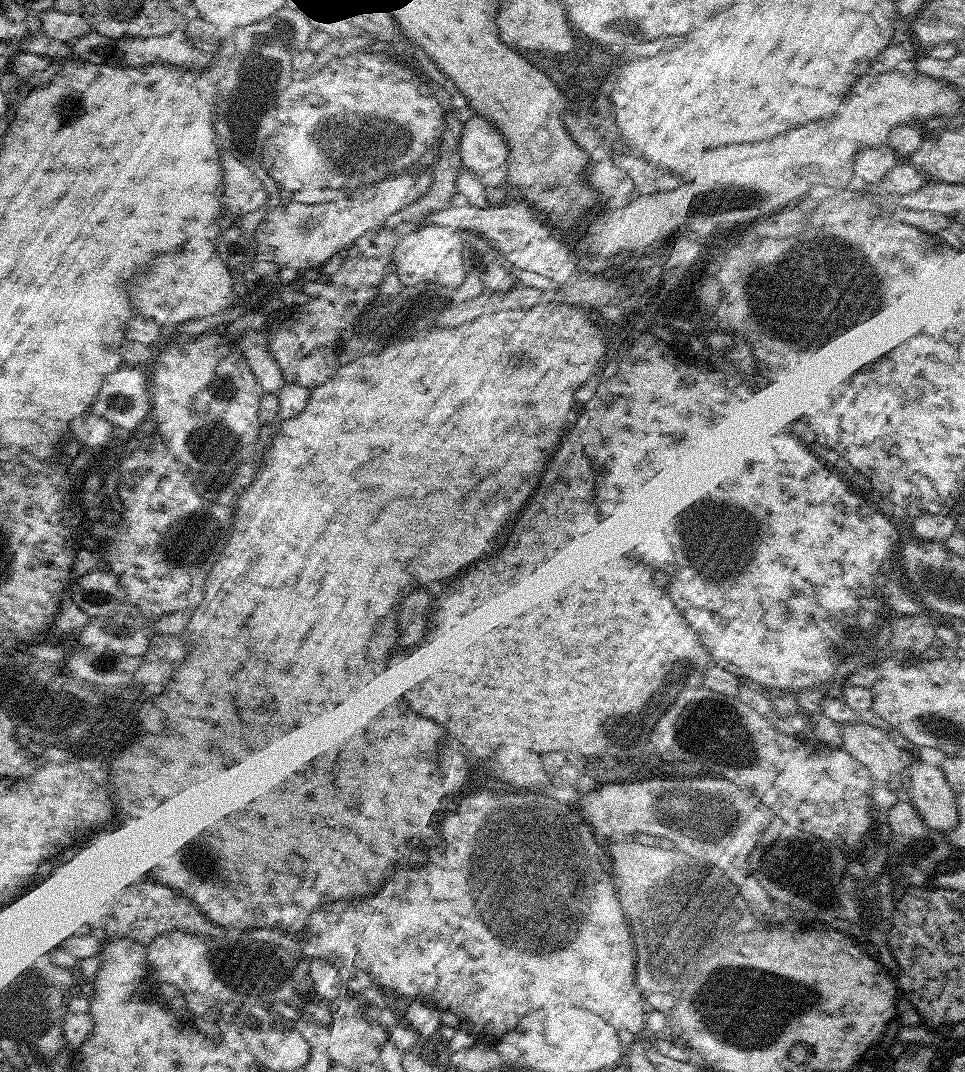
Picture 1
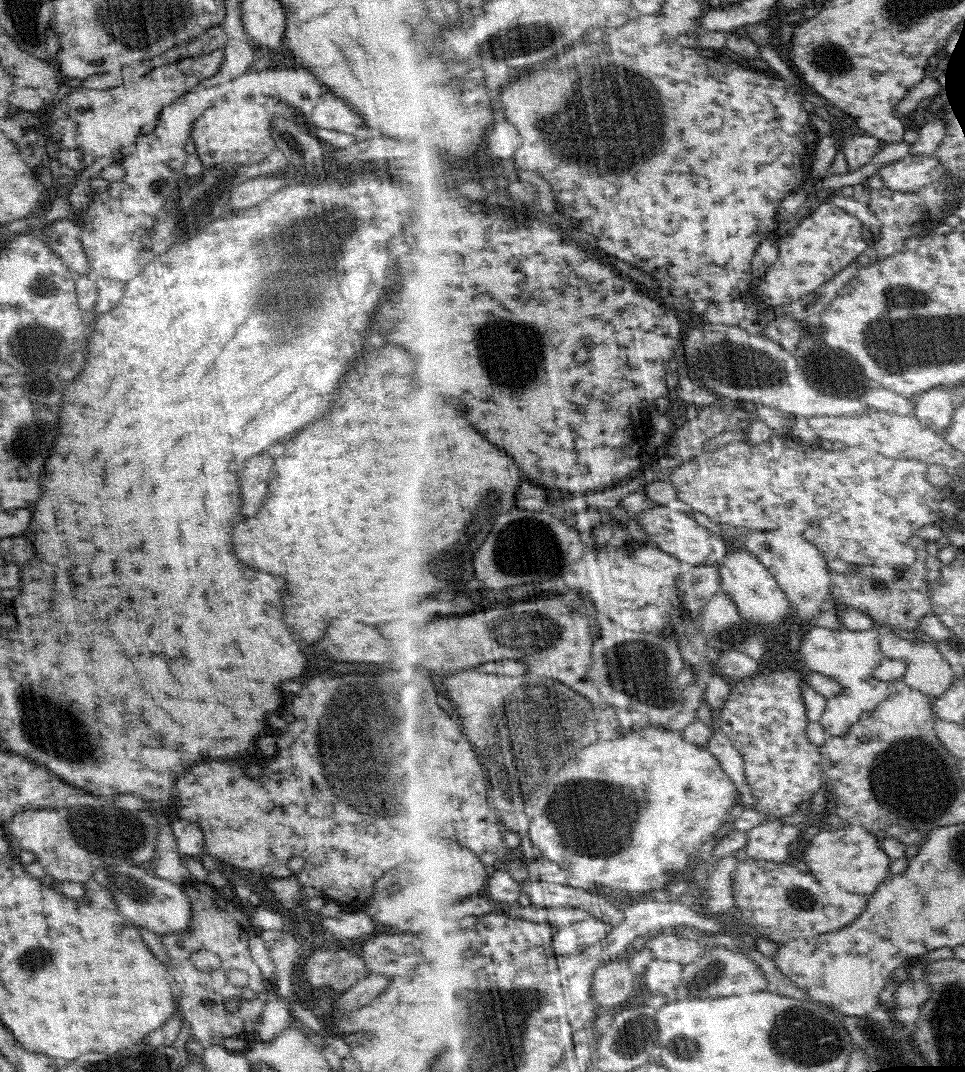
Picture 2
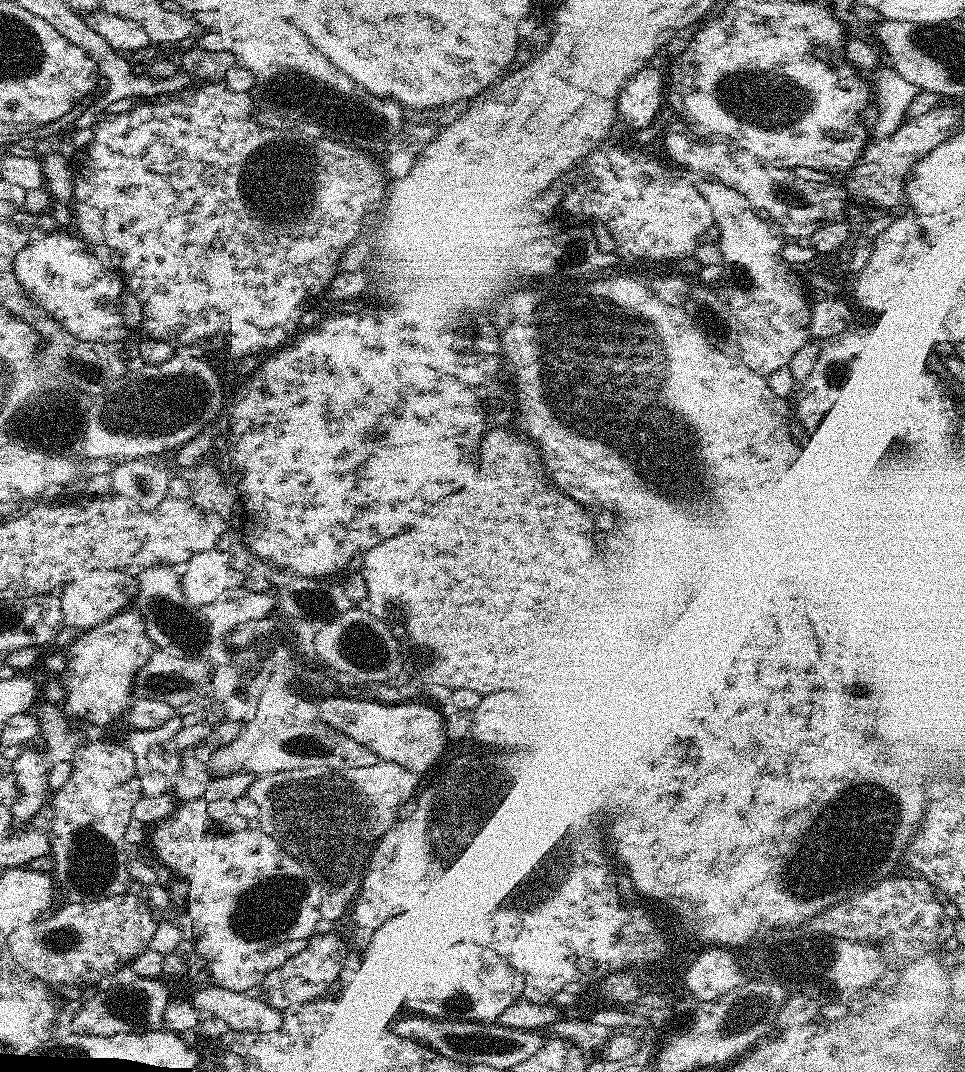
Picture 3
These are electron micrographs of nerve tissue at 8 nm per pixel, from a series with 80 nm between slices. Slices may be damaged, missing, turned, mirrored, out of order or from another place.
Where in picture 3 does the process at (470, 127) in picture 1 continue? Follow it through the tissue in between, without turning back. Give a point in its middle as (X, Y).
(639, 101)

